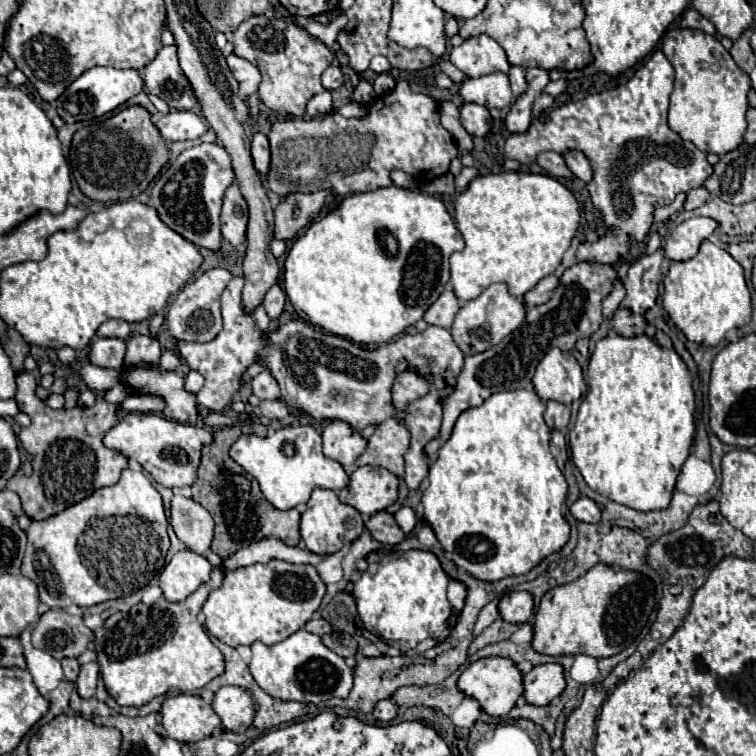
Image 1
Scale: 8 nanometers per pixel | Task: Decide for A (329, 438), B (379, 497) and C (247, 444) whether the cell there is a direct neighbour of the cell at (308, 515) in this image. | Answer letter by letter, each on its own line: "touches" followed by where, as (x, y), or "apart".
A: apart
B: touches (348, 504)
C: touches (320, 488)

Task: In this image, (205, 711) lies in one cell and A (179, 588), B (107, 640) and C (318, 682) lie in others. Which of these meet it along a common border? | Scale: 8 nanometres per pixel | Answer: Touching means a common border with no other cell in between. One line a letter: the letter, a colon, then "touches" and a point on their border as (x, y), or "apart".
A: apart
B: touches (182, 692)
C: apart

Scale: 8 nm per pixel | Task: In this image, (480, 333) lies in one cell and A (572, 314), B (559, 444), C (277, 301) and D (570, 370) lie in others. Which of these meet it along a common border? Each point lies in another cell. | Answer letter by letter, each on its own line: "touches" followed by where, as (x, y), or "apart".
A: touches (502, 339)
B: apart
C: apart
D: apart

